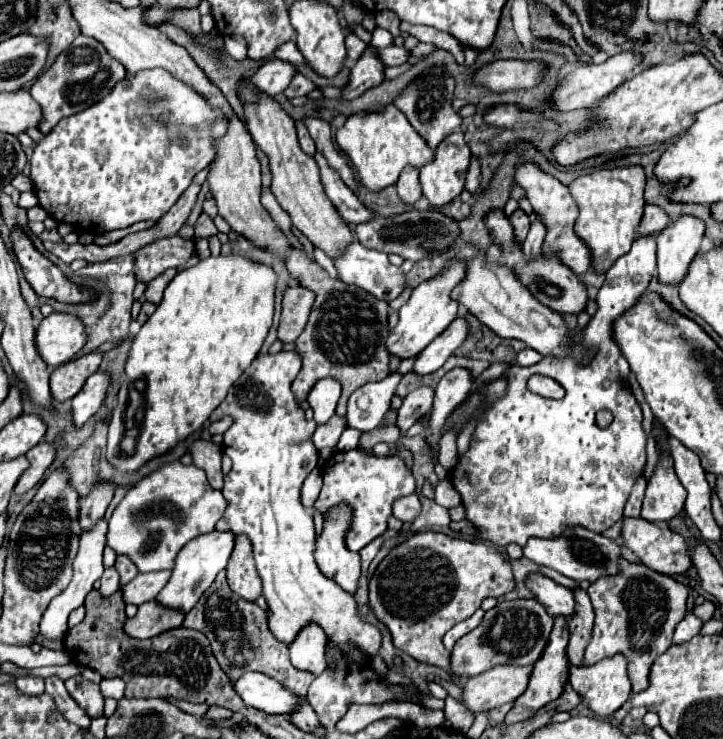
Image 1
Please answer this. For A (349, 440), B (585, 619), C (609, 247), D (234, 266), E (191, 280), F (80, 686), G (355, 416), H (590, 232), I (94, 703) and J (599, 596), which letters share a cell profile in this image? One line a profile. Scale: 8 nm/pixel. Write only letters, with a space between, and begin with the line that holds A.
A
B
C H
D E
F I
G
J

